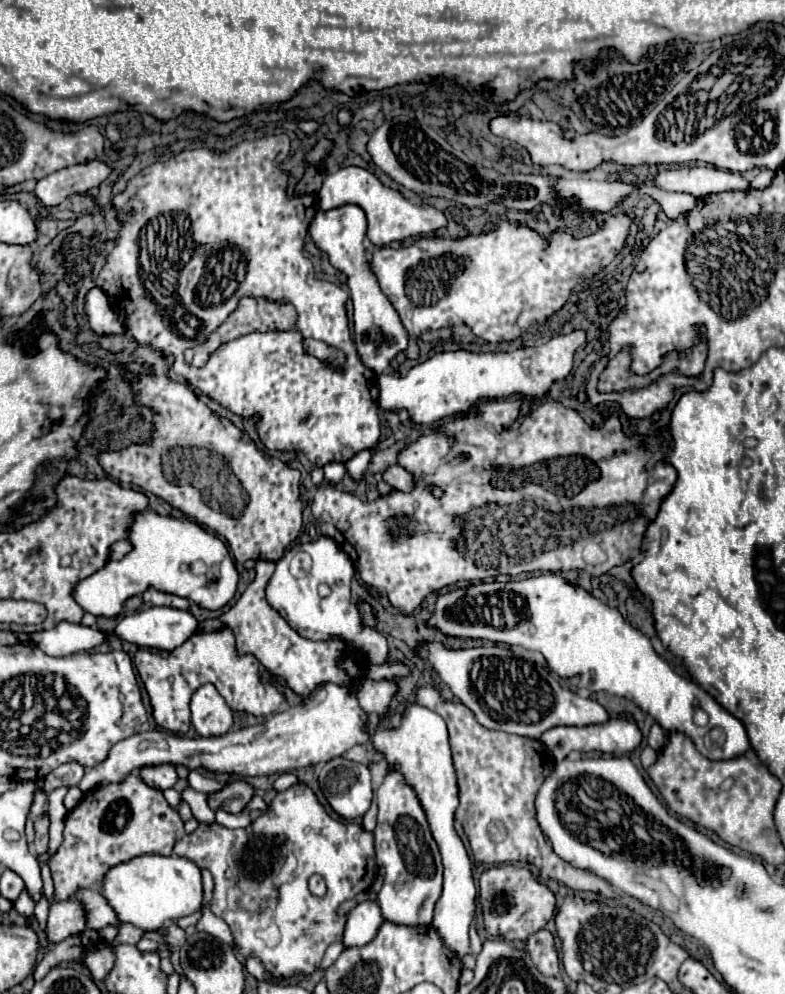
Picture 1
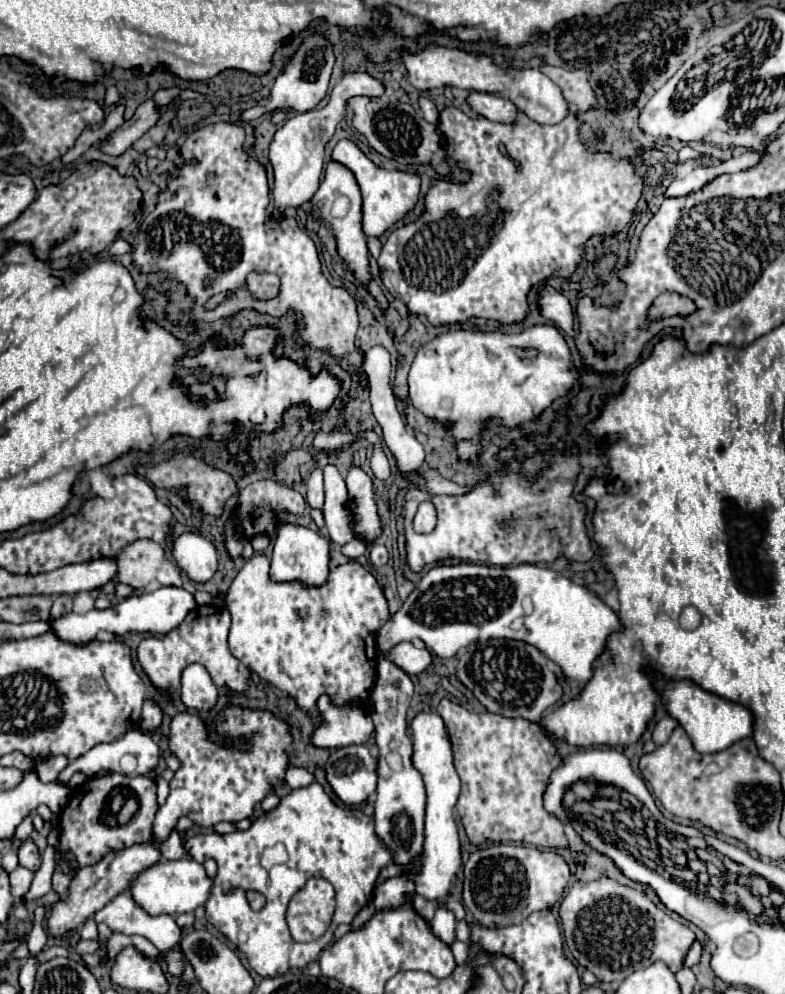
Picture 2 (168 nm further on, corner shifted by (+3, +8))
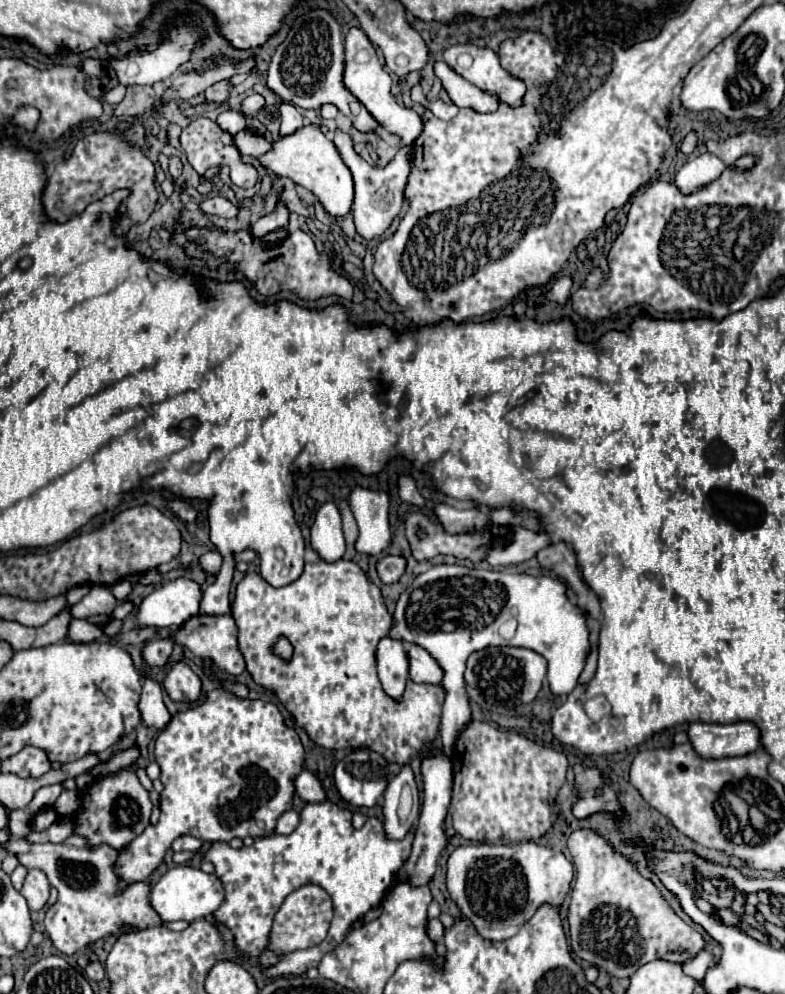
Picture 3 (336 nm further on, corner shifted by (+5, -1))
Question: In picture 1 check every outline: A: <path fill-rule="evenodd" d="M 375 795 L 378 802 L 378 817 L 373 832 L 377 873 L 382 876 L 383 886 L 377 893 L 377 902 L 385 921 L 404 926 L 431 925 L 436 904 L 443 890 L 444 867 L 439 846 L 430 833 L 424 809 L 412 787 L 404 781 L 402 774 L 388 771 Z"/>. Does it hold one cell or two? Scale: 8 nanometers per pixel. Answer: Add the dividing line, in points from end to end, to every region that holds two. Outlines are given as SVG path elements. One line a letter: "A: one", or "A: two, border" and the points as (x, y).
A: one

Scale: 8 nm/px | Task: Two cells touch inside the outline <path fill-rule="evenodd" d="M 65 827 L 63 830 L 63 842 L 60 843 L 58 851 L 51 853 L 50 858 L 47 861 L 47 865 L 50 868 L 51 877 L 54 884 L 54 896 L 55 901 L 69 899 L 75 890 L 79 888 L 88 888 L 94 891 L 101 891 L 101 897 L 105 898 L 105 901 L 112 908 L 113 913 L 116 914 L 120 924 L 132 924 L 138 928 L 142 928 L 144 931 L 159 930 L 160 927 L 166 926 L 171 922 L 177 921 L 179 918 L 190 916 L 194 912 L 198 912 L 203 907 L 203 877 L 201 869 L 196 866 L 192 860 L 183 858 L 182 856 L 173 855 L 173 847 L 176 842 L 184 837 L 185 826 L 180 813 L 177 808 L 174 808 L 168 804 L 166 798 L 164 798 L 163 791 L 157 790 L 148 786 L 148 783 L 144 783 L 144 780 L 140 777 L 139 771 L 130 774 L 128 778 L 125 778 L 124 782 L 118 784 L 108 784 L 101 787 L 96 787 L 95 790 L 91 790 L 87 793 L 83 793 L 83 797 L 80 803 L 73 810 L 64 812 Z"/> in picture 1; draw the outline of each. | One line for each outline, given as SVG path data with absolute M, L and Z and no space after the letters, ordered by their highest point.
M139 771L130 774L124 782L83 793L78 806L63 816L63 842L47 861L54 881L55 901L69 899L79 888L99 891L109 867L136 855L173 855L173 847L185 835L185 821L177 808L168 804L163 791L144 783Z
M143 854L116 863L104 873L100 891L120 924L132 924L144 931L159 930L203 907L201 869L182 856Z

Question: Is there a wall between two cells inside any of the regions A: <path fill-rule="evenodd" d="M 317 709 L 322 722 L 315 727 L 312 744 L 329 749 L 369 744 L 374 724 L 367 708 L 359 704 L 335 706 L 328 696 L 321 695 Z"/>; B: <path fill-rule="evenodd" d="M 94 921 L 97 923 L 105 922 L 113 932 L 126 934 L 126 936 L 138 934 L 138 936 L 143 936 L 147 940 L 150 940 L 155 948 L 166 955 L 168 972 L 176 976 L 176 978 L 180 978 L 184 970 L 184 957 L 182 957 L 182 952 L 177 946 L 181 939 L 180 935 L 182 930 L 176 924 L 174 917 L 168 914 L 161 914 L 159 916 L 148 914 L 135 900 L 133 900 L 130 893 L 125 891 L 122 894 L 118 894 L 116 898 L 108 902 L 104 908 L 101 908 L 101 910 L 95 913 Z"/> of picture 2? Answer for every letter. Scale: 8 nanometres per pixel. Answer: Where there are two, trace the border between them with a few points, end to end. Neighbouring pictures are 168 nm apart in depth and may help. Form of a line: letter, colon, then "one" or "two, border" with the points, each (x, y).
A: one
B: one

